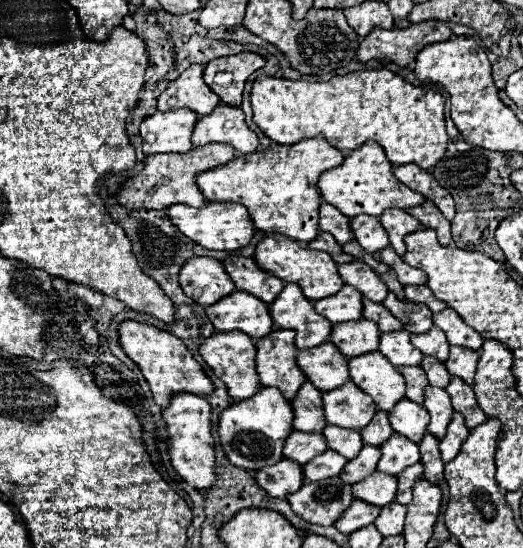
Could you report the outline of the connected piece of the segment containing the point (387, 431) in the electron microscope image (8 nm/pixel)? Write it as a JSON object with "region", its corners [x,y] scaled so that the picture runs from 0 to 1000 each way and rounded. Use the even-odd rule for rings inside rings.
{"region":[[[719,750],[715,768],[707,768],[707,776],[700,776],[700,783],[688,786],[688,794],[700,812],[730,812],[734,805],[742,805],[753,794],[753,783],[742,768],[742,754]]]}

